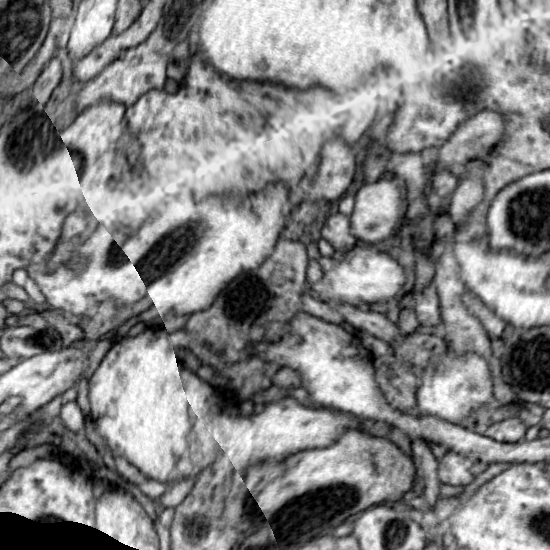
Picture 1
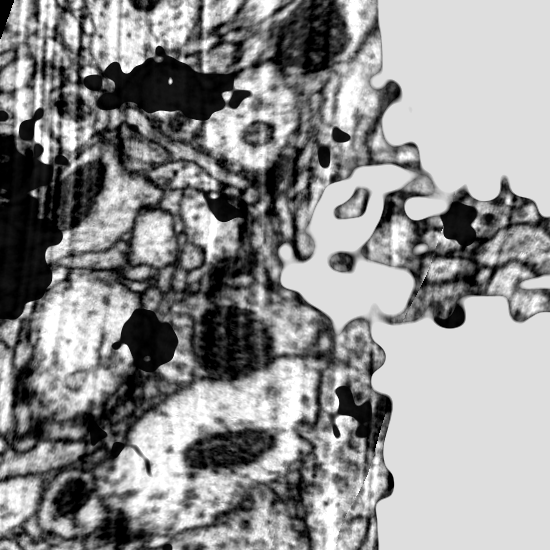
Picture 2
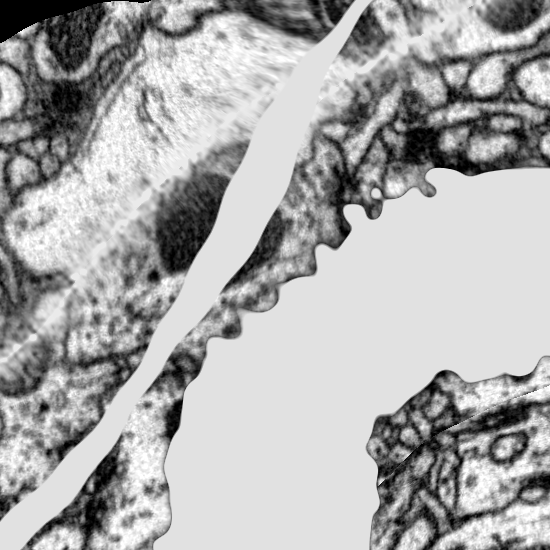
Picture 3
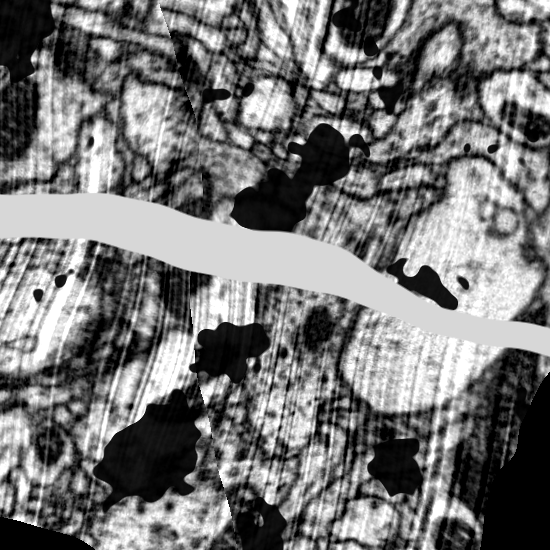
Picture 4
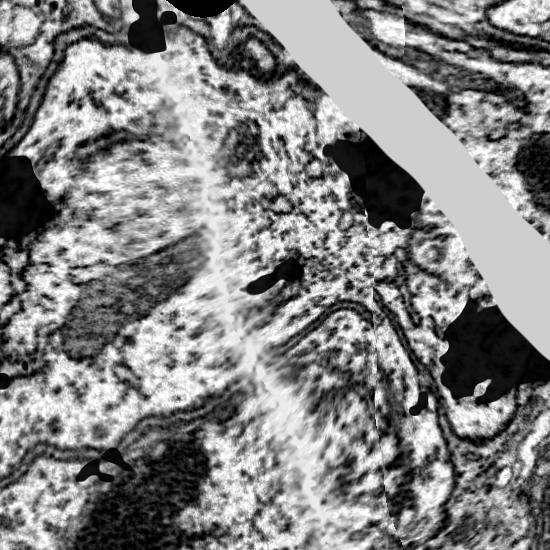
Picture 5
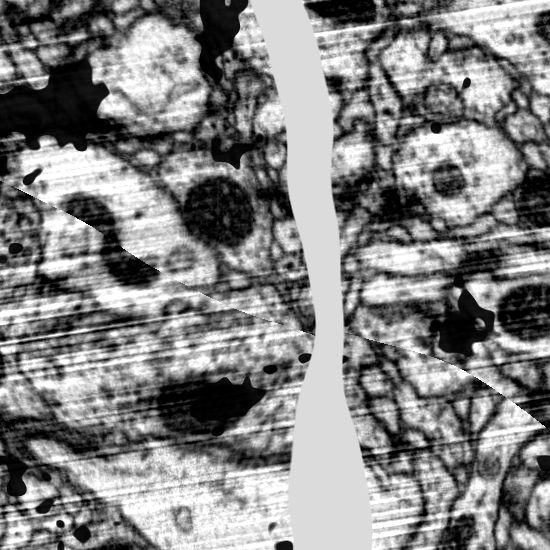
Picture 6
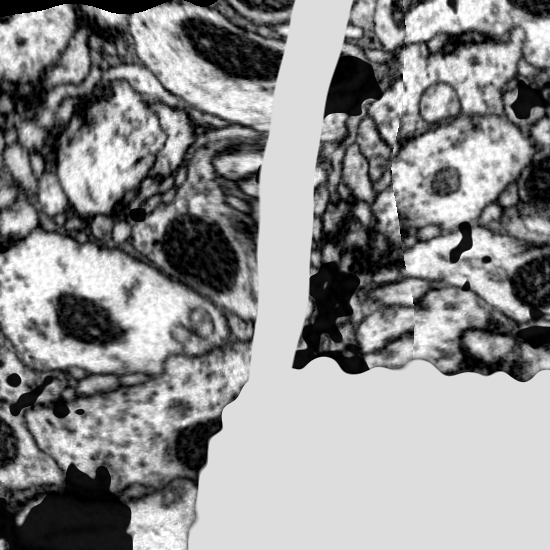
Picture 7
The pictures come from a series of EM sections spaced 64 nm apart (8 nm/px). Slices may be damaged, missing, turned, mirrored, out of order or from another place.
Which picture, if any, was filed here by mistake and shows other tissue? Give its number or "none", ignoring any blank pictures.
5

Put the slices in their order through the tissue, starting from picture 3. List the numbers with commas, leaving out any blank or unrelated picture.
3, 7, 6, 2, 4, 1

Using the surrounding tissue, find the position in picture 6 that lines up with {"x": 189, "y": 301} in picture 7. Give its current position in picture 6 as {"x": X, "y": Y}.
{"x": 182, "y": 240}

